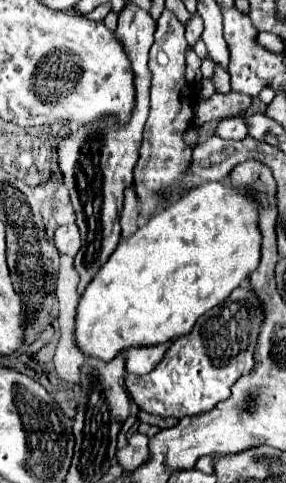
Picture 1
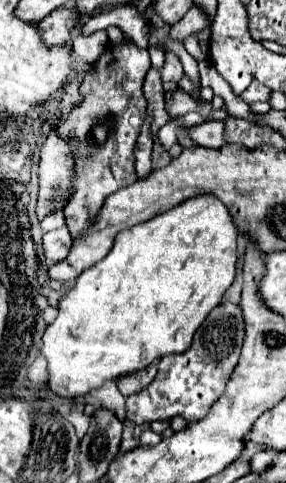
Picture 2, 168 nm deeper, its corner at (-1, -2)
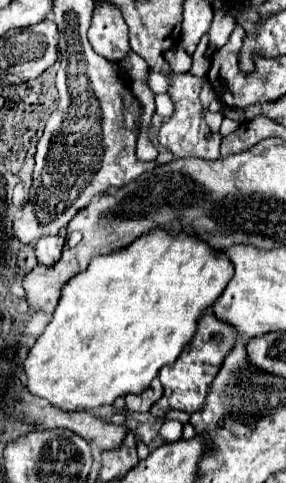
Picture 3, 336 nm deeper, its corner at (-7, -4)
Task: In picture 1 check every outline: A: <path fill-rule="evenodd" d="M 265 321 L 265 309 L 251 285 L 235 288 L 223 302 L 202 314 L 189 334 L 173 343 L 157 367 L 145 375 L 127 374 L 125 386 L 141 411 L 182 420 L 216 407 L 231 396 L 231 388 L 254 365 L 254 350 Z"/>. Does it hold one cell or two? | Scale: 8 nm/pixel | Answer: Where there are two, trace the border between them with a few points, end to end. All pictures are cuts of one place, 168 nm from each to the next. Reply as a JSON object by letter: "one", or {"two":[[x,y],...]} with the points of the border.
{"A":"one"}

